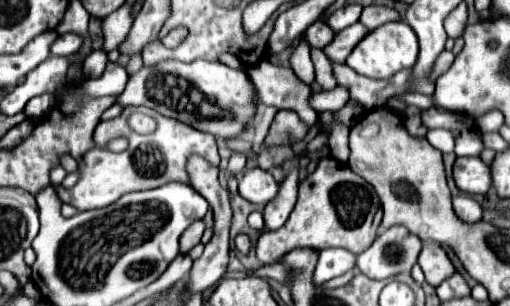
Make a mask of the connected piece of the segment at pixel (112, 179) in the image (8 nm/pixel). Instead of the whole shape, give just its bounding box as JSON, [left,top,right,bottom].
[55,107,219,211]

